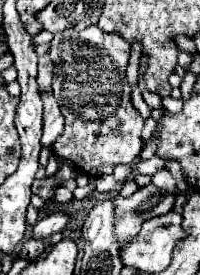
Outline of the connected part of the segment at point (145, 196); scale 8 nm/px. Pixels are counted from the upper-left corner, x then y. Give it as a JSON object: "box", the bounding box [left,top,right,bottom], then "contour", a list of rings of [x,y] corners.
{"box":[116,183,174,241],"contour":[[[148,183],[140,187],[134,195],[130,197],[116,197],[116,231],[118,231],[118,241],[130,241],[136,237],[136,231],[140,231],[140,225],[148,217],[164,215],[172,211],[174,205],[174,195],[170,193],[158,193],[154,195],[154,185]]]}

